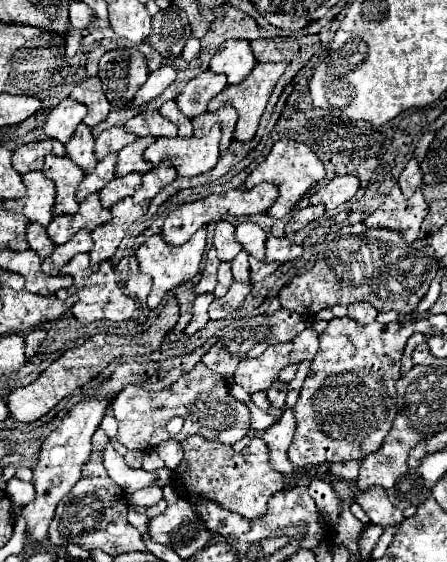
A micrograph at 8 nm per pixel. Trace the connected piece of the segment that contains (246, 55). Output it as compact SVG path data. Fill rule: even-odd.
M225 41L225 45L221 45L221 49L213 55L209 69L213 73L225 73L229 83L241 83L241 79L251 73L255 63L257 61L247 41Z

